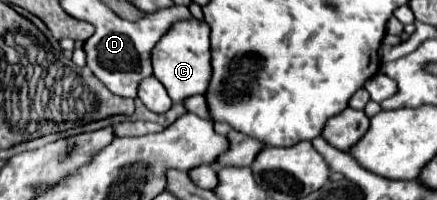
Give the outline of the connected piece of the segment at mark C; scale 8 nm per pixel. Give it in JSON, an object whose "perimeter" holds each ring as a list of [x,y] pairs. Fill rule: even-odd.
{"perimeter":[[[185,18],[175,22],[163,36],[161,42],[153,48],[153,74],[167,88],[173,102],[183,102],[187,96],[205,94],[211,78],[209,64],[209,26],[197,18]]]}

